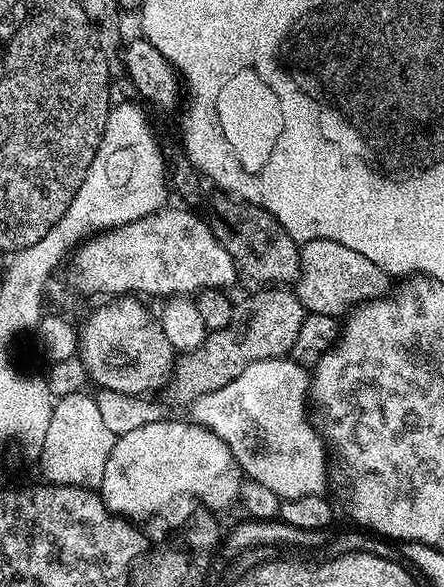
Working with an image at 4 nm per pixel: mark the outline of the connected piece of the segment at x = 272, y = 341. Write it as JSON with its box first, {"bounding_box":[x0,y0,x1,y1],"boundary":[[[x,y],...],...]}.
{"bounding_box":[168,289,307,405],"boundary":[[[257,289],[254,295],[247,296],[241,304],[238,302],[234,306],[228,325],[210,330],[194,351],[176,356],[168,383],[185,405],[227,385],[227,381],[239,377],[247,365],[260,359],[284,356],[292,348],[307,312],[296,294],[287,290],[289,289]]]}

